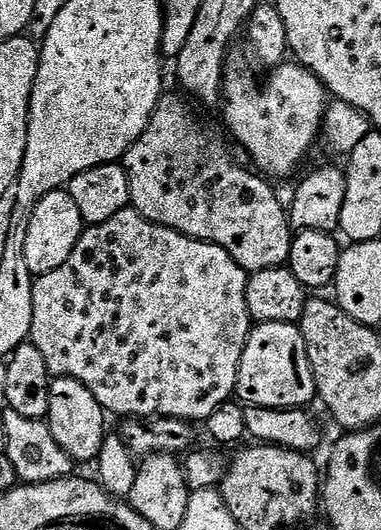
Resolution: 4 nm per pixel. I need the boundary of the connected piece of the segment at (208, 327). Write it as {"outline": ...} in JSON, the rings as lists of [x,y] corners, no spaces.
{"outline":[[[125,209],[114,213],[110,221],[89,226],[82,234],[78,245],[74,245],[74,253],[54,273],[39,276],[32,284],[32,300],[34,301],[34,317],[30,341],[42,353],[42,361],[46,361],[48,374],[57,379],[73,379],[82,381],[90,393],[102,404],[109,416],[135,417],[151,419],[182,419],[193,425],[203,424],[218,409],[218,405],[229,402],[235,396],[238,369],[242,361],[242,353],[246,349],[248,335],[252,332],[253,321],[246,309],[246,285],[249,272],[243,271],[222,249],[213,243],[203,243],[201,239],[191,239],[188,235],[178,233],[169,227],[151,223],[137,211]]]}

